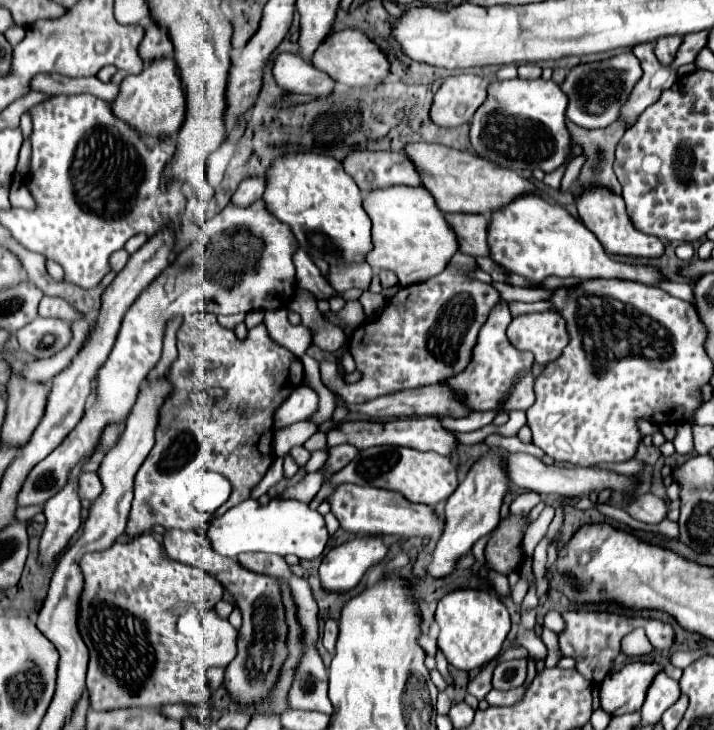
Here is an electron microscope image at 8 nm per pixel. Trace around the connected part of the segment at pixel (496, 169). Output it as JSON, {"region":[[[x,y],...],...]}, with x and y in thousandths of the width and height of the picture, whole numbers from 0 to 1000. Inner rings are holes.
{"region":[[[595,195],[573,197],[567,200],[567,208],[581,222],[592,244],[592,255],[606,266],[612,282],[623,293],[629,290],[688,293],[693,288],[704,288],[704,282],[716,279],[732,263],[735,266],[752,263],[752,258],[727,236],[710,233],[704,227],[693,227],[690,222],[665,214],[660,208],[643,208],[618,197],[595,197]]]}

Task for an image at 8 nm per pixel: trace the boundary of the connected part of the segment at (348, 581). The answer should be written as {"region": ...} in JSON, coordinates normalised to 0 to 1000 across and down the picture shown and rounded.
{"region":[[[536,737],[489,740],[458,756],[447,775],[450,805],[458,811],[489,811],[508,792],[511,781],[542,759]]]}

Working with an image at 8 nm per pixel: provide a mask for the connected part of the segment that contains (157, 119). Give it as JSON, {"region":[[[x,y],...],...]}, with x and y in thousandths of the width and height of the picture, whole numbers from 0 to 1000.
{"region":[[[220,79],[209,85],[197,101],[192,104],[175,104],[169,112],[169,123],[164,137],[155,142],[161,156],[183,167],[183,173],[195,173],[195,178],[206,178],[206,184],[234,184],[234,186],[248,186],[256,162],[262,153],[262,134],[259,134],[259,118],[251,104],[251,93],[245,82],[237,79]]]}

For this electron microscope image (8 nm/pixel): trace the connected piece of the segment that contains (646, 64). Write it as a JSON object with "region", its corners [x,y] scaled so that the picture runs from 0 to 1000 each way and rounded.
{"region":[[[903,58],[903,60],[895,60],[884,68],[895,85],[898,85],[898,93],[901,93],[901,107],[895,110],[895,115],[889,118],[889,123],[884,126],[878,142],[873,145],[870,151],[870,159],[867,164],[875,164],[881,173],[889,170],[889,164],[895,162],[895,156],[912,145],[915,140],[923,137],[926,126],[937,118],[945,115],[948,110],[948,99],[940,96],[937,90],[929,90],[917,71],[915,71],[915,60],[912,58]]]}

